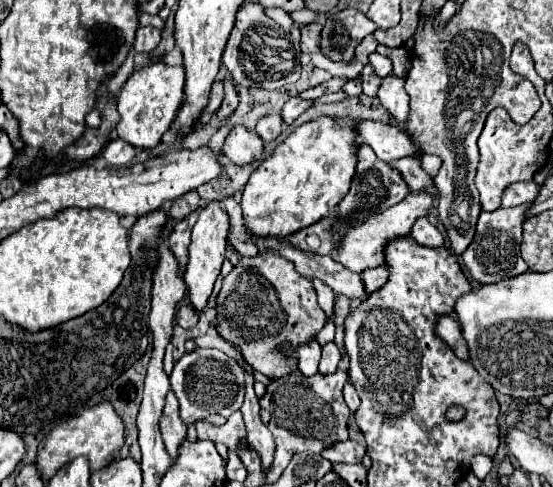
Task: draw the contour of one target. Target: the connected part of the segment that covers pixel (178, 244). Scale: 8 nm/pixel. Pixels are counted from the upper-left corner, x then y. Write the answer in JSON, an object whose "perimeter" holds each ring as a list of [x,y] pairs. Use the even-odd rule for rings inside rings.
{"perimeter":[[[201,200],[201,202],[199,202],[199,208],[197,208],[195,212],[191,212],[189,216],[185,216],[181,222],[177,222],[175,228],[173,228],[173,232],[171,232],[171,236],[169,236],[169,248],[171,248],[171,252],[177,256],[179,266],[181,266],[181,272],[179,272],[179,274],[183,274],[183,270],[185,270],[187,248],[189,248],[189,238],[191,238],[193,222],[197,222],[197,216],[199,216],[199,212],[205,208],[205,204],[207,204],[207,202]]]}

